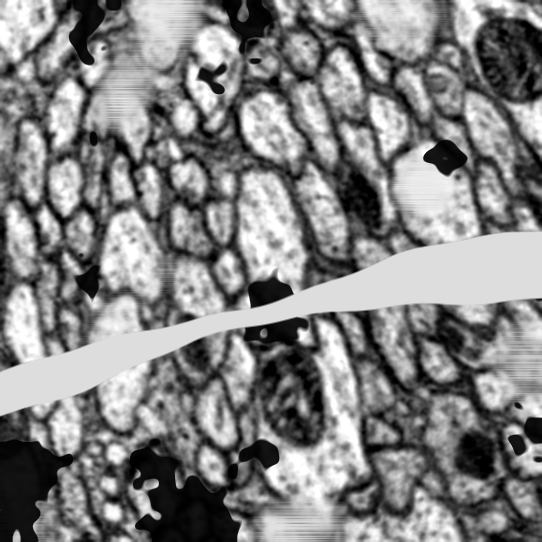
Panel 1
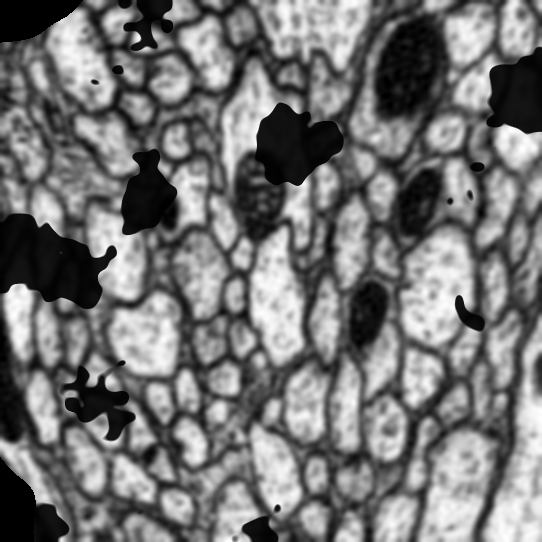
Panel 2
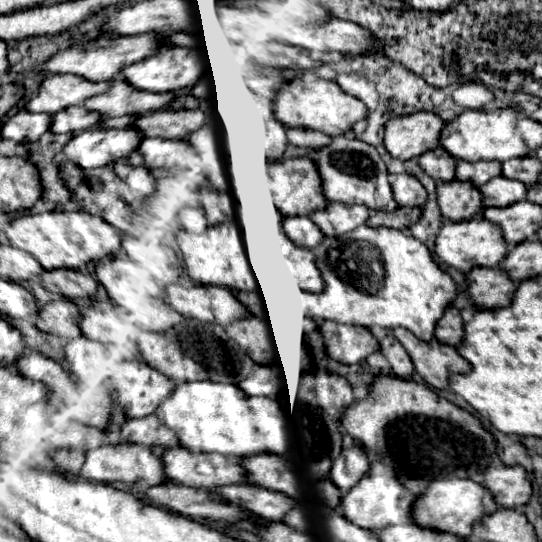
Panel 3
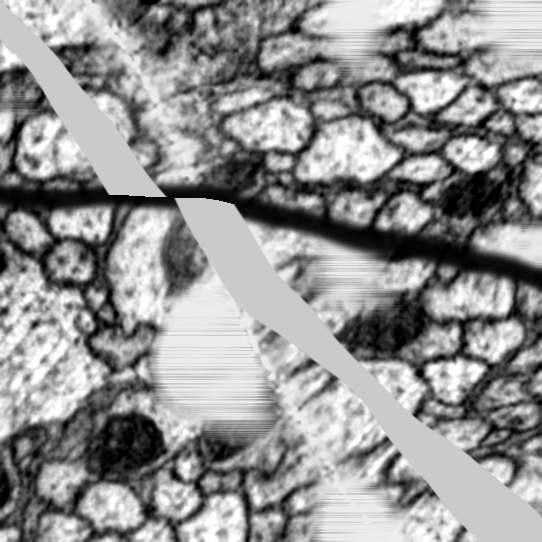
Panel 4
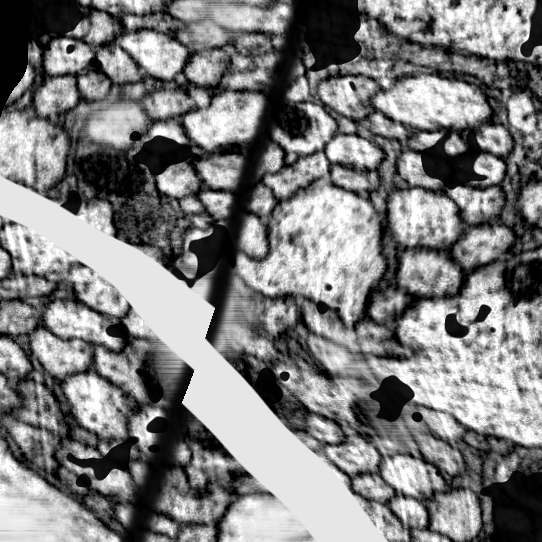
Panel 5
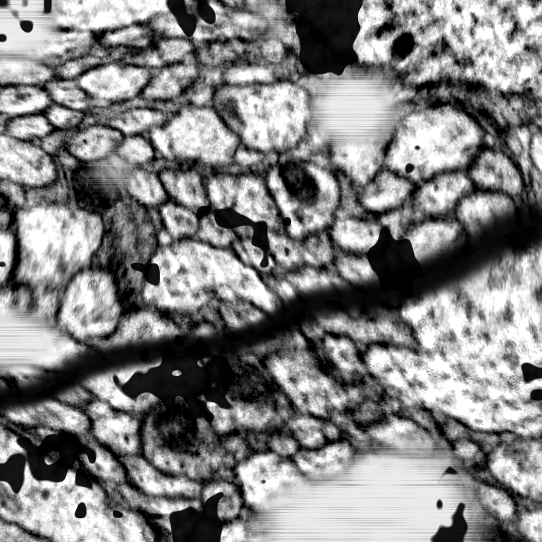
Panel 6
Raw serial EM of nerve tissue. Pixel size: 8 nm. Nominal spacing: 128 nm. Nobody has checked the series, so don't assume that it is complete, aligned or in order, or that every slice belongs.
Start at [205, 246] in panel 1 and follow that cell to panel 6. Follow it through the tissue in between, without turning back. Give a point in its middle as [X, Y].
[189, 189]

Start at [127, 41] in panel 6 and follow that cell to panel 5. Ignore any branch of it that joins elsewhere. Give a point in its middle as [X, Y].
[191, 11]

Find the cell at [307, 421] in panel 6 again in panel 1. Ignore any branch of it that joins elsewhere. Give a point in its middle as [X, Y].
[495, 388]

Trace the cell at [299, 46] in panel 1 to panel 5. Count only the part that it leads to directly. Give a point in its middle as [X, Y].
[15, 318]

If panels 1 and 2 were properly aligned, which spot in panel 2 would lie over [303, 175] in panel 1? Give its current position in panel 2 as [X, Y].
[324, 331]

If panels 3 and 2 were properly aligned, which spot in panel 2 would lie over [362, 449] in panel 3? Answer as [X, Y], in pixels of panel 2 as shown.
[421, 147]

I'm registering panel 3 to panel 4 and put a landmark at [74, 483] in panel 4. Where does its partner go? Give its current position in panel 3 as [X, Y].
[477, 481]

